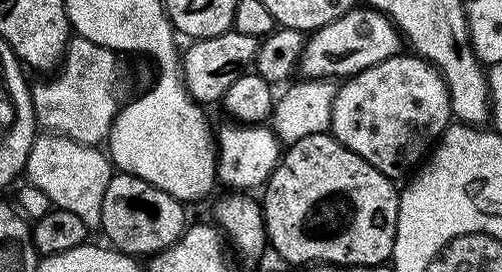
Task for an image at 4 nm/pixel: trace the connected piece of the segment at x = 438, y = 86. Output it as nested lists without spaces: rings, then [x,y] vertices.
[[[416,54],[405,55],[392,56],[363,70],[357,76],[348,77],[342,83],[345,85],[337,88],[329,119],[329,132],[340,144],[359,154],[359,158],[371,162],[375,170],[390,178],[398,178],[404,172],[412,173],[444,136],[445,129],[451,123],[449,88],[445,79],[428,60],[423,60]]]

